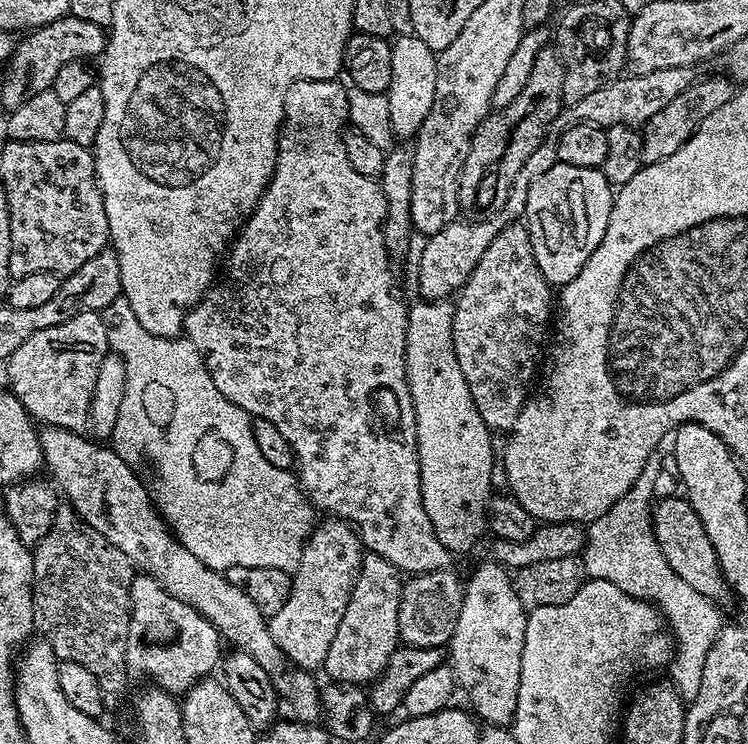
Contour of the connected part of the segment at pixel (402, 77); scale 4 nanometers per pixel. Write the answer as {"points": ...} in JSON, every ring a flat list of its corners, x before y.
{"points":[[416,35,396,36,391,43,391,80,387,90,388,101,390,102,390,122,392,133,395,137,411,139,420,131,426,114,429,113,430,105,434,100,434,84,437,82,436,53,434,53,426,42,422,42]]}

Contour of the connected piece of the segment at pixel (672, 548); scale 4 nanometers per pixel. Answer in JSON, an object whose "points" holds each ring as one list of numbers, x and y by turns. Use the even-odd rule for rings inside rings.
{"points":[[680,494,657,499,652,510,652,529,654,538,662,550,662,558,666,558,666,562,670,562,670,570,674,570,674,574,678,574,678,578,682,578,682,582,686,582,692,589,698,590,698,594,702,594,713,602,720,602,724,595,729,595,730,589,718,566,714,546,710,546,710,538,706,538,706,530,702,530,702,522,698,518,698,514,694,514,688,499]]}

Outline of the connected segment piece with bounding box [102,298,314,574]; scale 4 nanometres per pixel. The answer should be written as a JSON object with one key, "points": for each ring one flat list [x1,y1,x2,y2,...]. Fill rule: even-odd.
{"points":[[123,298,110,302,110,306,102,309,102,315,109,349,120,356,126,366,126,394,122,394,122,407,118,409,118,422,114,422,110,444,123,460,136,462,139,456,145,456,152,463,152,468,156,471,154,503,172,535,180,541,182,547,190,550,190,554,194,554,194,558,198,558,198,562,202,562,208,568,223,570,230,566,270,566,270,570,282,570,289,574,295,572,302,558,304,543,307,542,314,527,314,509,304,495,297,477,289,469,270,466,270,462,262,458,262,450,258,450,258,442,254,442,253,417,234,406,234,402,227,400,218,390,218,386,214,386,214,378,210,378,202,362,202,354,194,350,194,342,174,336,152,336,150,330,146,330,146,326,138,322,134,310,130,310,130,302]]}

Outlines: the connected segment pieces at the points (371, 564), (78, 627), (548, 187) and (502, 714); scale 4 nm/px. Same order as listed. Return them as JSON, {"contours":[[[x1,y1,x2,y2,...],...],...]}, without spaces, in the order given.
{"contours":[[[365,555,346,602,346,614,342,614,334,642,330,642,330,650,326,650,322,672,328,675,329,681,368,686,373,680,379,680,382,670,386,670,386,662,390,662,390,654,394,654,400,644,398,602,401,587,401,573,386,562,386,558]],[[60,506,56,509,56,517,52,520,52,529,46,534,46,538,42,538,42,542,35,545,32,553,32,565,34,566,34,574,32,575,32,601,34,602,34,625,37,633,41,632,43,643,52,647,57,661,65,660,66,662,78,662,78,666,86,666,86,670,90,670,90,674,94,674,94,678,98,678,98,686,102,686,104,691,105,709,112,710,116,700,112,696,116,696,124,688,124,683,130,679,128,665,125,664,126,658,126,642,130,634,130,610,132,603,130,602,130,590,132,589,132,581,134,579,134,569,130,558,126,558,126,554,122,554,122,550,118,550,118,546,114,546,106,538,102,538,102,534,98,534,98,530,94,530,94,526,90,526,81,516,77,516,71,507]],[[558,162,530,186,523,219,534,246,538,270,542,270,549,285,569,284,578,270,586,266,586,258,594,254,598,242,602,242,602,234,606,234,613,199,613,185,598,168,566,166]],[[495,562,487,563,478,565,469,576,466,576,462,610,458,614,458,626,454,626,454,634,450,641,450,663,456,675,459,691,465,692,472,703,471,711,489,725,508,726,515,718,518,706,522,646,526,638,528,612,515,594,513,577,501,565]]]}

